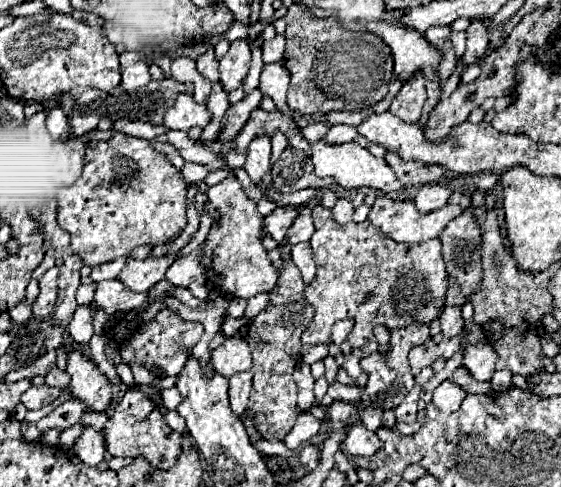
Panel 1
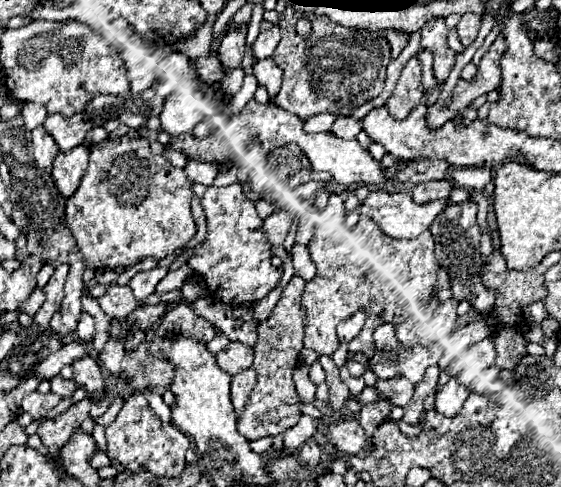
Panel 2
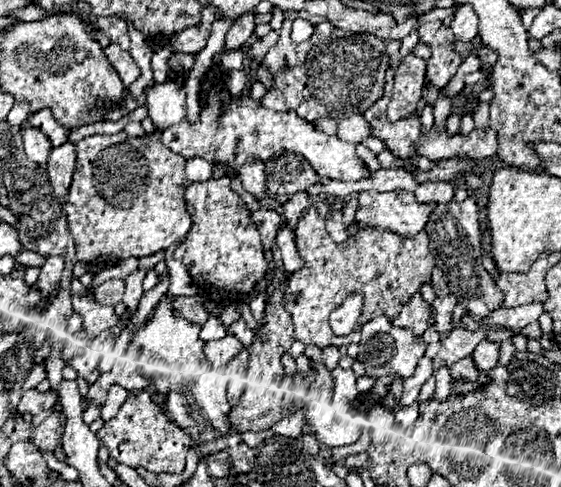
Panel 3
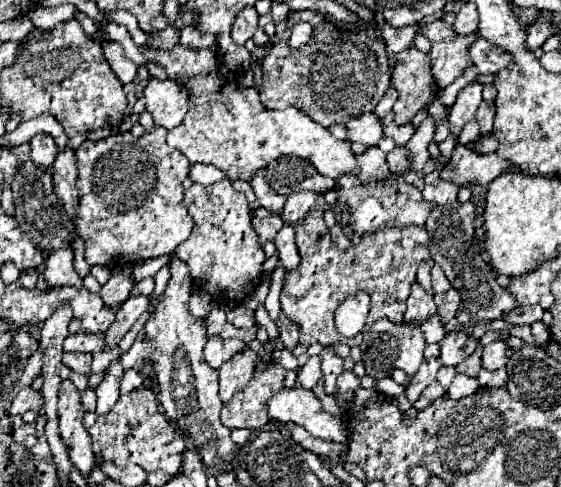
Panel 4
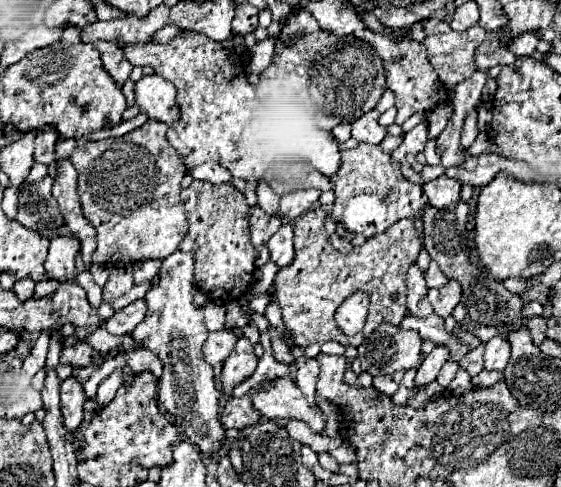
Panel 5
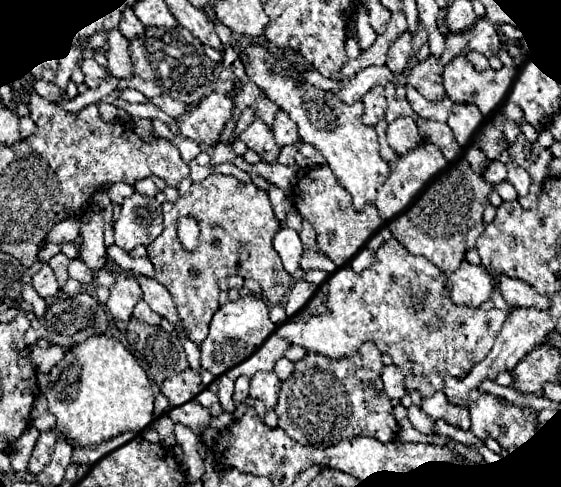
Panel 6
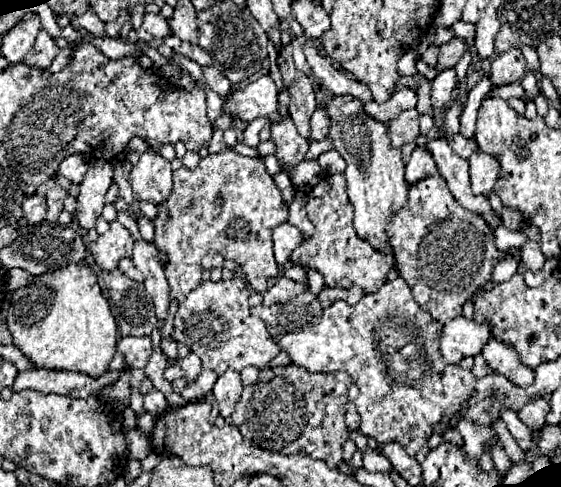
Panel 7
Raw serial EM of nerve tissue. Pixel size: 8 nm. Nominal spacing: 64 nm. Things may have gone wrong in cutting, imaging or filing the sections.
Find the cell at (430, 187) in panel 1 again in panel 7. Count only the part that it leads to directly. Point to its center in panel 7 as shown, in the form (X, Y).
(136, 350)

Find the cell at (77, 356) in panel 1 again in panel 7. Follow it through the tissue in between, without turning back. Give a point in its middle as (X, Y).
(441, 89)

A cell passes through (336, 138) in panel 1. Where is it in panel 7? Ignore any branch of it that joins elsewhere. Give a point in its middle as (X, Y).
(226, 389)

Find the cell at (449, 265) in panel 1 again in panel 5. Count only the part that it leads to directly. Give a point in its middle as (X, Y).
(488, 302)

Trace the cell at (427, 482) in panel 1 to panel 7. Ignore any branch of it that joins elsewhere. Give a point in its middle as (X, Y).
(43, 50)

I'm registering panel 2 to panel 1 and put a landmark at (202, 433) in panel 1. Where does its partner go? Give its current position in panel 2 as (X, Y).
(206, 437)

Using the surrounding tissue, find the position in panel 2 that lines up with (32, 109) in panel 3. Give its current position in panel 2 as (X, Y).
(40, 115)

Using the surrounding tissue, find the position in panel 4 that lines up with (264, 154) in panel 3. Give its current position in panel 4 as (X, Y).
(268, 156)

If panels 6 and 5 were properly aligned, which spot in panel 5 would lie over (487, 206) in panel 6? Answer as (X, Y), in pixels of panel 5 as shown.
(87, 146)

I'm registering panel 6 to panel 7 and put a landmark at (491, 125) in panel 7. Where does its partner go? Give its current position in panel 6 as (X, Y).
(459, 80)

